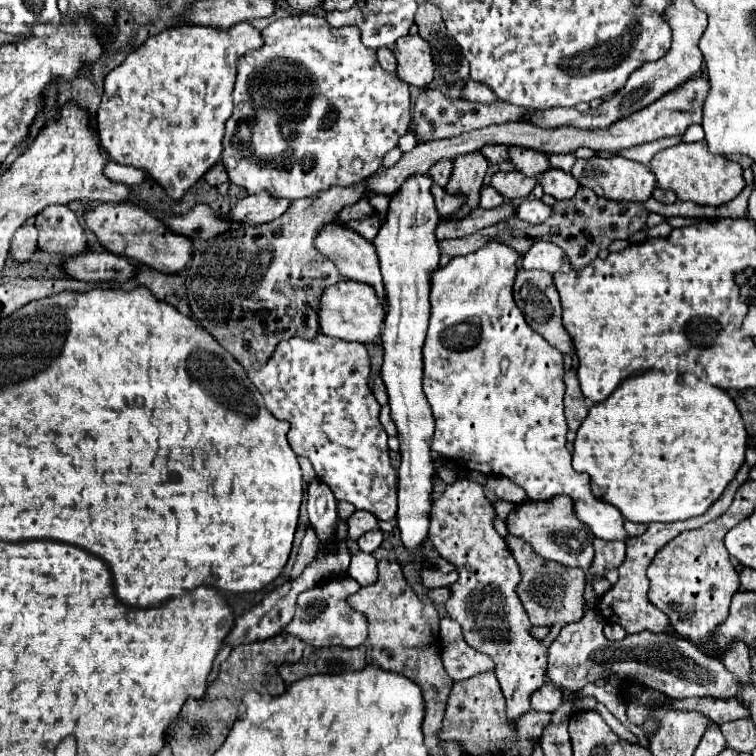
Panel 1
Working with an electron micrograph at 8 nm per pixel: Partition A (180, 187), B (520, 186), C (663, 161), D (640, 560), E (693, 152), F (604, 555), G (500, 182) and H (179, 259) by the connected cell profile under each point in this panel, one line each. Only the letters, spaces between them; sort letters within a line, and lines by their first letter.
A
B G
C E
D
F
H

